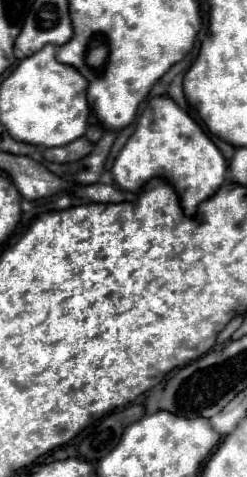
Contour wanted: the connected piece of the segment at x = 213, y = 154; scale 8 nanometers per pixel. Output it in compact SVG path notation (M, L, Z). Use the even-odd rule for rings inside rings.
M167 95L153 97L147 101L143 113L139 115L137 127L125 147L119 151L111 175L113 181L123 191L139 191L145 183L159 177L171 183L175 193L179 195L181 209L187 217L197 213L199 203L213 197L225 181L225 159L209 135L183 111L177 107L173 99Z

